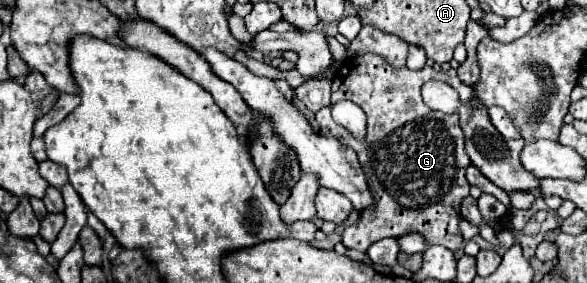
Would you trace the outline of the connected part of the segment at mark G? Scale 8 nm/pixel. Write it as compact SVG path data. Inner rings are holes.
M363 54L363 56L347 58L343 62L343 66L335 72L331 104L327 108L321 108L315 114L319 134L331 134L333 138L343 142L345 146L351 146L357 152L357 158L367 176L371 196L375 200L373 206L369 206L367 210L363 210L363 214L359 214L355 224L345 228L343 244L347 248L367 252L367 248L377 240L383 240L387 236L399 238L409 232L419 232L427 238L429 244L441 244L453 252L463 246L463 238L461 238L461 230L459 230L459 208L461 208L461 200L469 194L469 182L465 178L465 170L471 164L471 160L463 150L463 132L459 128L459 116L431 110L421 100L421 86L429 80L439 80L439 78L441 78L441 82L447 82L449 86L453 86L459 92L461 102L469 102L473 90L467 84L459 82L455 68L453 70L417 70L417 72L393 70L375 54ZM341 100L355 102L367 114L367 142L365 144L357 142L349 130L345 130L343 126L333 122L331 106ZM407 100L413 102L411 108L407 106Z

